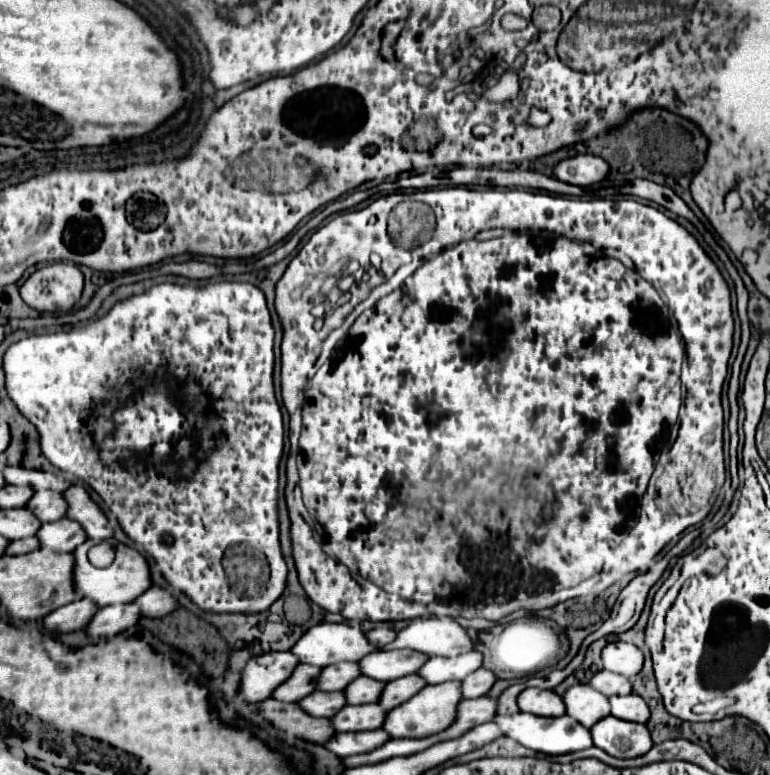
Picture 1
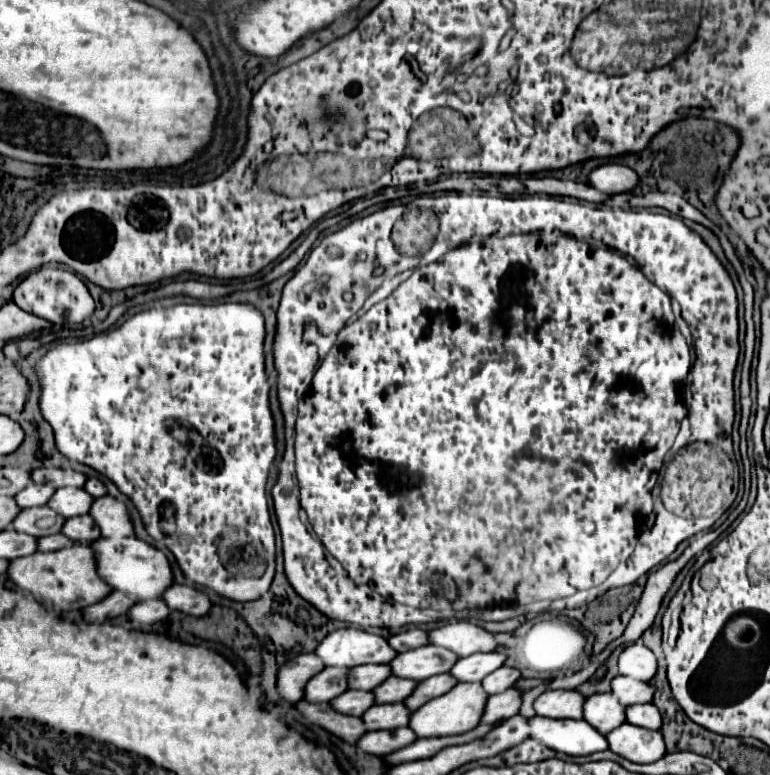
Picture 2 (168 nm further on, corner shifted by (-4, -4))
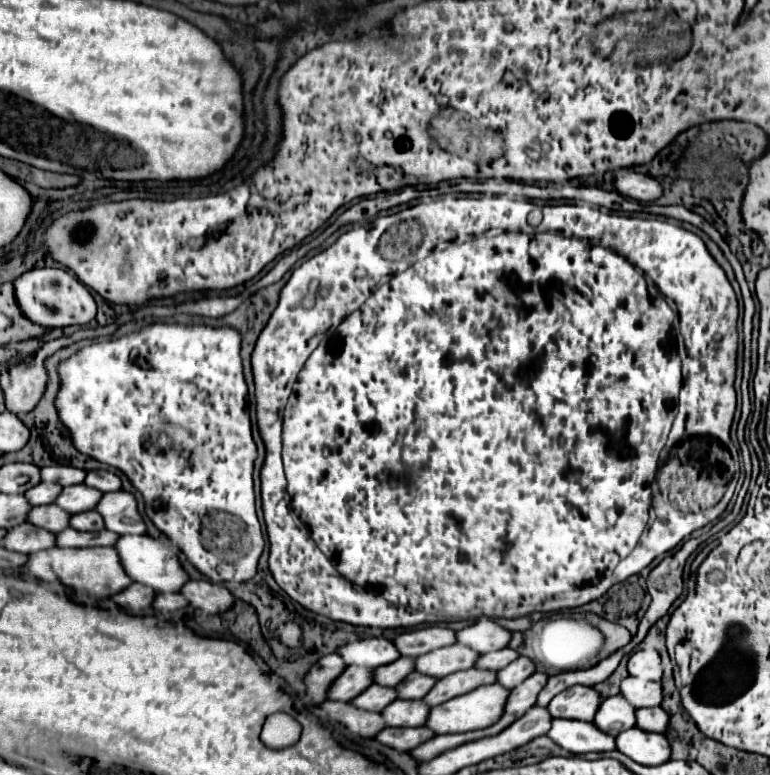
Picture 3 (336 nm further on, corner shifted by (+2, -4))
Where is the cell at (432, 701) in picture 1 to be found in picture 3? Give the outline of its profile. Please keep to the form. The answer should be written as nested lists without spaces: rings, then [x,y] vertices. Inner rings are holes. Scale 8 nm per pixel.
[[[482,685],[462,697],[454,697],[438,707],[432,707],[426,727],[430,727],[434,733],[466,733],[466,731],[476,731],[484,729],[488,725],[494,725],[498,717],[502,717],[502,709],[506,705],[506,697],[510,695],[508,689],[502,689],[502,685]]]

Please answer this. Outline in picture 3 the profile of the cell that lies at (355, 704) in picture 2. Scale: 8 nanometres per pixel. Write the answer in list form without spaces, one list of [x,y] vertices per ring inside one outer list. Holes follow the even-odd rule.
[[[370,685],[362,695],[358,695],[352,703],[358,709],[366,709],[366,711],[382,711],[386,705],[390,705],[392,701],[398,699],[398,693],[394,687],[382,687],[382,685]]]

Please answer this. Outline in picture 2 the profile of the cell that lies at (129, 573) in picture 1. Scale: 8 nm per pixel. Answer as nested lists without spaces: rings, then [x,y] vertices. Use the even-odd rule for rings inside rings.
[[[136,537],[98,539],[90,547],[96,553],[96,569],[112,591],[120,591],[136,601],[148,601],[160,597],[172,585],[172,571],[164,553]]]

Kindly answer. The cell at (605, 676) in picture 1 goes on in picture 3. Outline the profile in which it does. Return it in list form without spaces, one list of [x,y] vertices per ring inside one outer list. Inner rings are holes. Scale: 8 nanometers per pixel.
[[[626,677],[622,681],[622,695],[636,709],[654,707],[662,703],[662,685],[656,681],[642,681],[636,677]]]

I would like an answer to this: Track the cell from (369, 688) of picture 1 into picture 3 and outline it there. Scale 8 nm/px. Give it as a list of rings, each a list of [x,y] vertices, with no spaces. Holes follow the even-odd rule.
[[[410,673],[396,689],[398,689],[398,695],[400,699],[422,699],[436,683],[438,679],[434,677],[426,677],[424,673]]]

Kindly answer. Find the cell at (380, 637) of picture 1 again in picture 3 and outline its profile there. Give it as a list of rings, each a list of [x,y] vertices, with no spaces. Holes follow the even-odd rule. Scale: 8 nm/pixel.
[[[438,625],[404,631],[394,641],[400,655],[408,655],[408,657],[418,657],[422,653],[430,653],[434,649],[454,645],[454,643],[456,643],[456,631]]]

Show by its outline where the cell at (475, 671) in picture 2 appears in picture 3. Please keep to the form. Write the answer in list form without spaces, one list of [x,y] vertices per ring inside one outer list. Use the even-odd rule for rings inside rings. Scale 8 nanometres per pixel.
[[[506,647],[506,649],[490,651],[490,653],[482,655],[482,657],[478,659],[476,667],[478,667],[478,669],[492,669],[492,671],[498,671],[498,669],[506,667],[508,663],[512,663],[514,659],[518,659],[518,657],[520,657],[520,653],[518,653],[518,651],[514,651],[514,649]]]

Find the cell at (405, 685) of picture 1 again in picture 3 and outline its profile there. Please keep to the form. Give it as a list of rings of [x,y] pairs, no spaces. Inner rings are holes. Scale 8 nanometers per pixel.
[[[466,669],[466,671],[456,671],[452,675],[442,677],[432,691],[424,697],[424,701],[434,707],[440,703],[446,703],[448,699],[454,699],[458,695],[470,693],[474,687],[482,687],[482,685],[490,685],[496,683],[496,671],[488,671],[488,669]]]

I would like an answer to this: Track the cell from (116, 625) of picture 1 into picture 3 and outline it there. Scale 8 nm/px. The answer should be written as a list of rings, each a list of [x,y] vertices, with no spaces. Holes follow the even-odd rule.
[[[158,593],[154,599],[154,607],[162,609],[162,611],[176,611],[186,605],[188,605],[188,601],[182,593]]]

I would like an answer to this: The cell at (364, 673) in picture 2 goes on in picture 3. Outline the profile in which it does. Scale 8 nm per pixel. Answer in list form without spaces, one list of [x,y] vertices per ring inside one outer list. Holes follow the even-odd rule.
[[[400,657],[394,663],[382,665],[376,669],[376,683],[386,685],[386,687],[396,687],[414,671],[414,659],[412,657]]]

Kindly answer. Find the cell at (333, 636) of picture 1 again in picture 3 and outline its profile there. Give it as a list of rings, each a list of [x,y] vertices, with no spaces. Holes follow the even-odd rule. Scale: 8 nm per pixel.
[[[382,637],[372,639],[360,639],[354,643],[348,643],[336,651],[346,659],[350,665],[366,665],[366,667],[380,667],[386,663],[392,663],[400,657],[396,645]]]

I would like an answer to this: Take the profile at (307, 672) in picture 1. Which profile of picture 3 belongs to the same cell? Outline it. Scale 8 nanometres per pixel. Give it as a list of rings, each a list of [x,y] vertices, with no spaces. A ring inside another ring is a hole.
[[[350,665],[328,689],[328,699],[332,701],[352,701],[362,691],[366,691],[374,683],[374,669],[372,667],[358,667]]]

